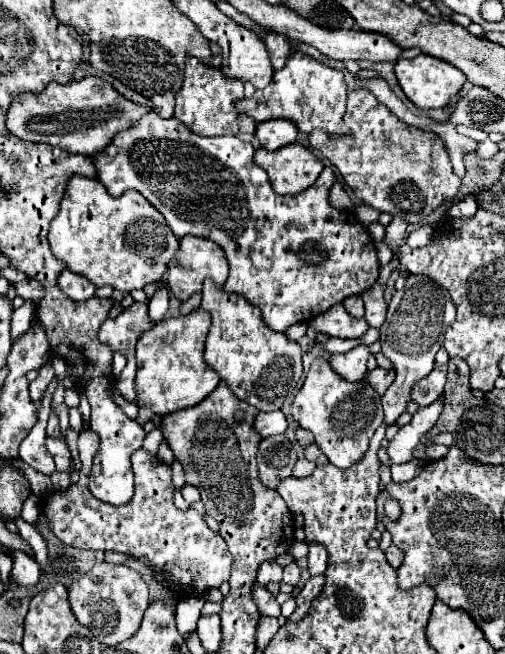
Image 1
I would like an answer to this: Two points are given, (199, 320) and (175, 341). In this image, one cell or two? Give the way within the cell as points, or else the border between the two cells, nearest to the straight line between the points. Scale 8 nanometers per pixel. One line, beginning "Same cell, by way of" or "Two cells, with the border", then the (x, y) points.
Same cell, by way of (188, 333)

